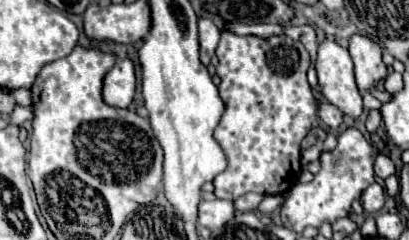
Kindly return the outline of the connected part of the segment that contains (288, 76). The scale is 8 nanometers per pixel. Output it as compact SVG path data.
M223 32L215 54L219 58L217 64L217 76L221 78L219 96L225 104L225 112L213 136L227 156L227 168L213 180L215 196L223 200L233 200L247 192L255 192L261 196L287 192L297 182L301 172L299 144L317 122L317 106L315 106L317 100L307 82L307 70L311 64L309 52L301 42L289 36L259 38Z

